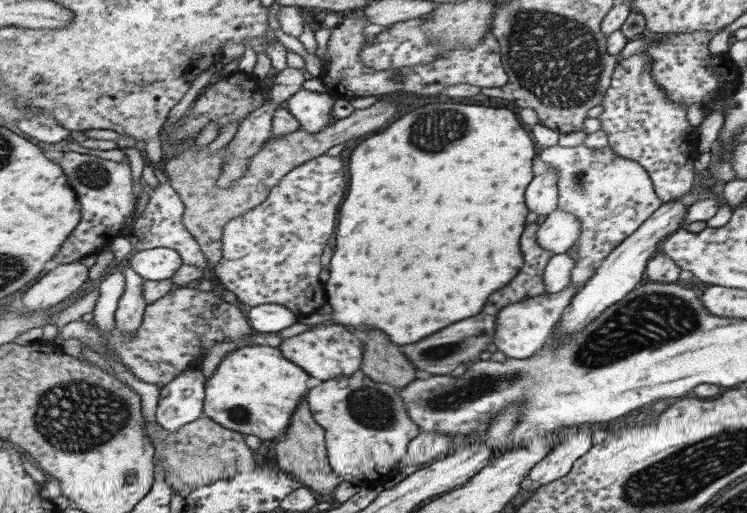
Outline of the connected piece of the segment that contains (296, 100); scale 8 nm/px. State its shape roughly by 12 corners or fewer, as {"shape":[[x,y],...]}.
{"shape":[[301,89],[285,104],[302,130],[331,125],[336,100]]}

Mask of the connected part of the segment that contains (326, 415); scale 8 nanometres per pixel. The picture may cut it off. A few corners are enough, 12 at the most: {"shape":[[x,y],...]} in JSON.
{"shape":[[363,373],[307,394],[332,469],[379,488],[421,434]]}

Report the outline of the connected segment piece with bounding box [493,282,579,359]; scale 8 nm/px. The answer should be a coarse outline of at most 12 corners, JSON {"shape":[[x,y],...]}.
{"shape":[[565,290],[504,306],[493,342],[528,359],[550,340],[579,292]]}

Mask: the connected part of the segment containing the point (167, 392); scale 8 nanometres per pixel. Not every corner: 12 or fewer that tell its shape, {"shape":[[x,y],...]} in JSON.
{"shape":[[201,363],[160,389],[157,422],[169,432],[204,416]]}

